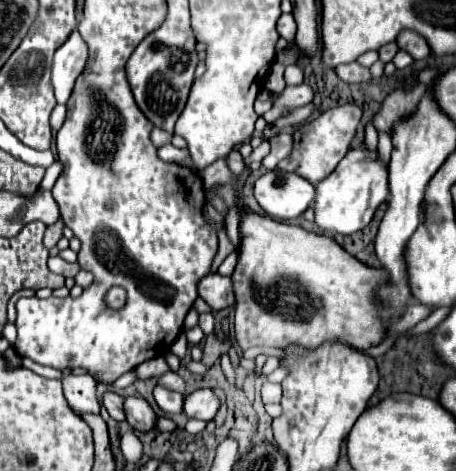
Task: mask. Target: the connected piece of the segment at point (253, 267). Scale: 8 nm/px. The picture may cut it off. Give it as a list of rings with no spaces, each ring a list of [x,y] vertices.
[[[223,184],[215,194],[223,198],[227,208],[239,206],[241,248],[231,278],[237,296],[235,340],[241,350],[253,346],[287,348],[289,344],[315,350],[333,340],[365,350],[385,338],[373,298],[377,284],[387,280],[385,270],[365,266],[327,236],[263,218],[245,208],[235,184]]]

